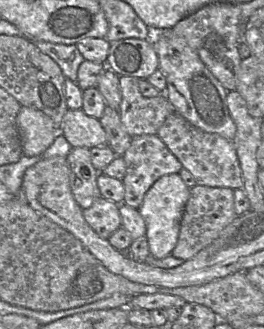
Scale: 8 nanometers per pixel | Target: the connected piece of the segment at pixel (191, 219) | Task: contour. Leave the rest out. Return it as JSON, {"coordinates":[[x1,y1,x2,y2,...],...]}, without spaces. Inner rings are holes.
{"coordinates":[[195,185,190,188,190,196,180,222,178,241,170,255,183,261,191,259,211,244,236,216,233,189]]}

